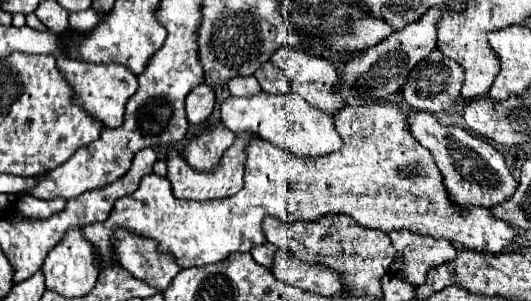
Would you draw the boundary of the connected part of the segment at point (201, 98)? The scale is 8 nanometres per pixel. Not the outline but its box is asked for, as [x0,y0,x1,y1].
[186,84,214,122]

